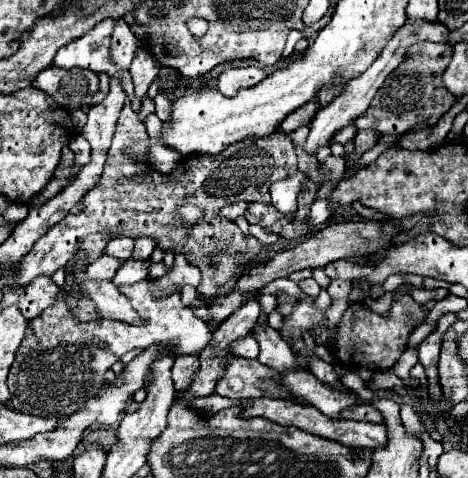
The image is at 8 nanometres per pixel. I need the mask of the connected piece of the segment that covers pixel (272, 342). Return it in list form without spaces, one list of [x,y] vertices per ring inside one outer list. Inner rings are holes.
[[[263,326],[263,328],[257,328],[253,332],[253,338],[261,346],[261,352],[259,352],[261,364],[267,364],[269,368],[279,370],[281,374],[285,370],[301,368],[299,362],[297,362],[297,354],[291,350],[291,346],[283,340],[283,336],[277,330]]]

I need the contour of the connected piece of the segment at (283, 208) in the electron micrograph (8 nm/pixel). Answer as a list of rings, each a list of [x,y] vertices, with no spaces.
[[[297,172],[291,178],[285,178],[285,180],[271,184],[271,203],[279,212],[293,214],[297,210],[297,196],[301,192],[305,178],[307,176],[303,172]]]

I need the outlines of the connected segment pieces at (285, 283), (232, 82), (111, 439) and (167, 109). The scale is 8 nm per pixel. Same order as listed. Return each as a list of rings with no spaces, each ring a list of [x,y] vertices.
[[[280,278],[269,283],[260,294],[287,294],[295,297],[297,300],[304,299],[307,295],[300,289],[298,284],[288,278]]]
[[[255,66],[229,68],[217,78],[217,90],[223,96],[231,98],[231,96],[235,96],[235,92],[239,92],[239,88],[251,88],[265,78],[267,78],[267,72],[263,68],[255,68]]]
[[[87,430],[85,440],[93,442],[93,444],[97,444],[101,448],[107,448],[107,450],[111,450],[117,444],[117,436],[111,430],[99,430],[99,432],[97,430]]]
[[[157,94],[155,114],[159,116],[159,120],[171,120],[171,100],[165,94]]]

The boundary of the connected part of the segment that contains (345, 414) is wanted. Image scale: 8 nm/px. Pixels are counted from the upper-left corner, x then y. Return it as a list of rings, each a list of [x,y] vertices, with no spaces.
[[[359,404],[359,406],[345,408],[341,412],[341,418],[345,418],[345,420],[359,420],[359,422],[375,422],[375,424],[383,422],[383,416],[371,404]]]

